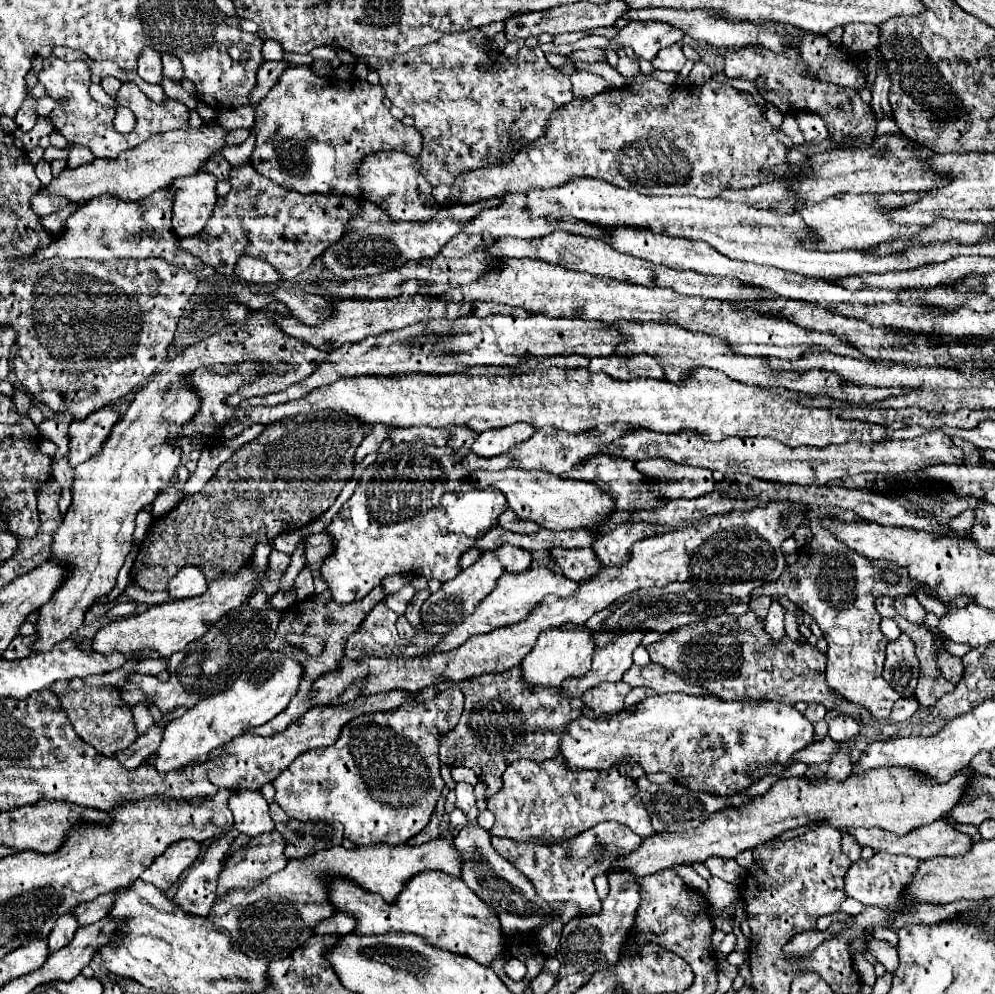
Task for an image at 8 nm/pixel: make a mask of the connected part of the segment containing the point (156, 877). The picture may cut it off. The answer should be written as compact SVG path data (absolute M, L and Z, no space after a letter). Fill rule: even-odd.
M188 839L172 843L164 855L154 859L154 863L140 875L140 879L156 885L160 891L168 891L178 881L180 873L190 867L198 855L200 843L192 843Z

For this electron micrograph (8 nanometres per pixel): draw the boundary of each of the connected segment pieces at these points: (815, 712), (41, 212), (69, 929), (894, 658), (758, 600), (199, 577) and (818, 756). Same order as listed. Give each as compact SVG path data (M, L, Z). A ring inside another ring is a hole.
M810 703L808 707L806 707L806 711L804 711L804 717L808 719L808 721L812 721L812 723L816 723L818 719L822 719L826 715L826 707L822 705L822 703Z
M36 193L32 197L32 211L38 217L50 215L50 213L58 213L66 205L70 205L70 201L64 199L64 197L54 197L54 195L44 195L44 193Z
M62 915L56 923L56 927L50 931L48 935L48 949L50 949L50 955L64 949L66 945L70 945L70 941L74 939L74 933L78 929L78 923L76 919L72 919L72 915Z
M902 633L896 641L890 641L886 647L884 679L902 697L914 697L918 675L920 667L918 667L918 657L914 653L914 641L906 633Z
M760 595L760 597L752 597L750 599L750 609L758 615L758 617L766 617L766 613L768 613L768 607L770 607L770 599L766 599L764 595Z
M186 565L184 569L180 569L174 575L174 579L168 583L168 593L172 599L198 597L206 593L206 589L208 589L208 581L204 573L194 565Z
M824 737L822 741L816 741L816 743L808 745L804 751L798 751L798 753L794 755L794 761L800 759L800 761L804 761L806 765L826 763L826 761L830 761L830 759L838 753L838 749L840 749L840 745L838 745L834 739Z

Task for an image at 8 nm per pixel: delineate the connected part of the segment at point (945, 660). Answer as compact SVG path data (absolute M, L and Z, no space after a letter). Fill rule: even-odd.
M942 649L942 651L938 653L936 665L938 665L942 677L944 677L946 681L952 681L954 685L956 685L956 683L962 679L962 675L964 675L962 659L956 657L956 655L952 655L952 653L948 653L946 649Z

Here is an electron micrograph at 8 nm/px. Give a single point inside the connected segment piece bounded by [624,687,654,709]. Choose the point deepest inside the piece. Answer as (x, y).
(639, 694)

